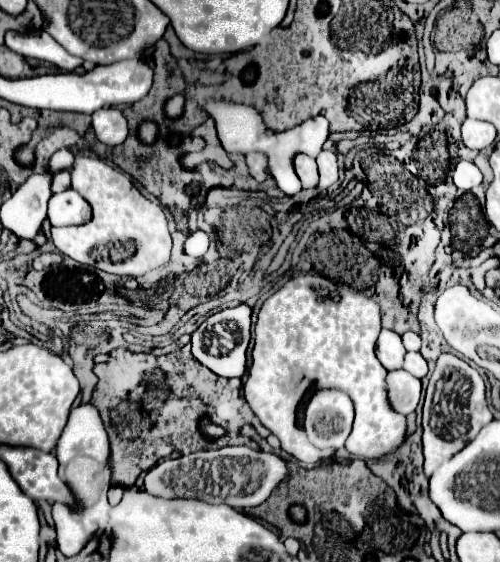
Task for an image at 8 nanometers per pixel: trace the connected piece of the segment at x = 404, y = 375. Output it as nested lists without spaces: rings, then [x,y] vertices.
[[[403,369],[391,371],[387,375],[387,391],[393,409],[397,409],[403,415],[409,415],[411,411],[415,411],[419,403],[421,381]]]

